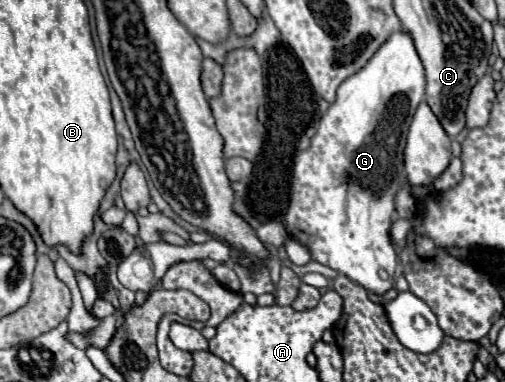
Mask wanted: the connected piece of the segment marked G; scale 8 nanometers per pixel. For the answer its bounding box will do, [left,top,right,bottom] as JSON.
[284,32,424,296]

